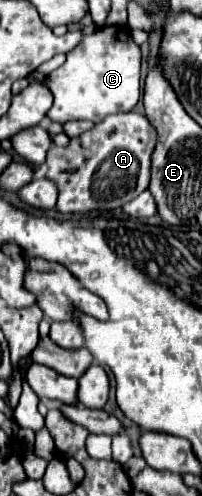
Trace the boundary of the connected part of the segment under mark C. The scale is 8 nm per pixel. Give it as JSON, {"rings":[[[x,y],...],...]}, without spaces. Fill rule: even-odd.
{"rings":[[[104,25],[86,35],[80,45],[66,53],[66,63],[52,71],[44,83],[54,95],[48,117],[58,123],[72,119],[88,119],[100,123],[106,115],[132,111],[140,99],[140,47],[130,37],[130,27]]]}

